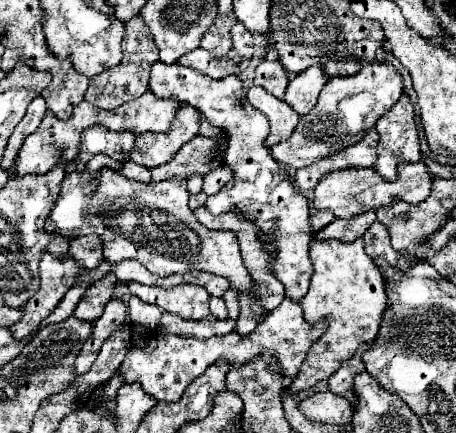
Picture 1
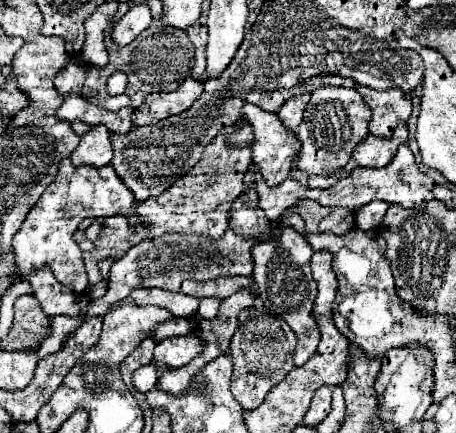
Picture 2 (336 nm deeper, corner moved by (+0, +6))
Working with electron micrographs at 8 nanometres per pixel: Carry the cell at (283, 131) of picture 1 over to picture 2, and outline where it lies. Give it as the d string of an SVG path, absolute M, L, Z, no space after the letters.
M246 104L242 108L242 116L246 116L246 120L252 124L252 130L254 130L254 144L252 144L254 164L260 168L268 186L278 186L280 182L284 182L284 178L292 168L292 162L300 150L300 140L292 130L284 130L284 124L280 122L278 114L268 114L258 106Z

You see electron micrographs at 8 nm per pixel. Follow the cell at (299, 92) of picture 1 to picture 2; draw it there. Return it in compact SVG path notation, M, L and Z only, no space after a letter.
M300 94L300 96L288 98L288 100L282 104L282 108L278 110L278 116L280 116L280 120L284 122L286 128L296 130L296 128L300 126L300 122L302 122L302 112L304 112L308 100L310 100L310 94Z

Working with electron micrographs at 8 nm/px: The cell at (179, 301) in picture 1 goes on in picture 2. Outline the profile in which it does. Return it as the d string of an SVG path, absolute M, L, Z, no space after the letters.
M140 288L132 290L132 302L138 306L160 306L170 310L174 316L192 316L198 312L198 298L186 296L182 292L166 292L160 288Z

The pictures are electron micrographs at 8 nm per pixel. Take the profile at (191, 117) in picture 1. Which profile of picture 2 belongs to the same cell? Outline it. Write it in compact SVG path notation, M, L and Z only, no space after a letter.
M186 78L178 90L150 94L140 108L134 110L132 122L134 126L148 126L160 122L168 116L180 114L192 106L192 102L202 94L202 82L194 78Z

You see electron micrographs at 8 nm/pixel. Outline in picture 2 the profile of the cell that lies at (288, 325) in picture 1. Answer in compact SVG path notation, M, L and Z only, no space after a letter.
M190 332L186 336L166 338L156 344L154 362L168 368L182 368L188 362L192 362L202 348L204 348L204 342L196 332Z

